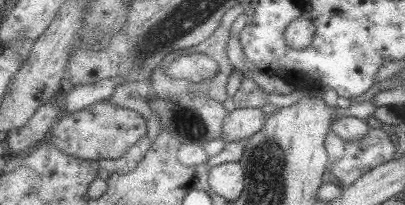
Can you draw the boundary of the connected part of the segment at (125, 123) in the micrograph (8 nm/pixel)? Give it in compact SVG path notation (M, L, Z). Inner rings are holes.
M105 99L74 114L66 114L54 127L50 140L70 155L102 162L104 159L122 158L130 152L132 146L148 136L148 132L148 118L136 110L118 106L110 102L110 99Z

